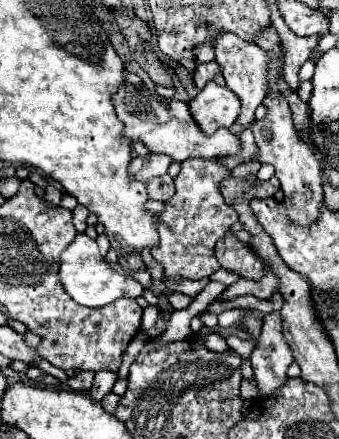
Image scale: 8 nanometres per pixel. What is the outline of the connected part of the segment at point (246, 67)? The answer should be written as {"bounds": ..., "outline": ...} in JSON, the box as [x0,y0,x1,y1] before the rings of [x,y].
{"bounds":[214,34,268,136],"outline":[[[222,34],[222,38],[218,38],[218,42],[214,44],[214,52],[216,52],[216,62],[222,66],[226,86],[236,94],[236,98],[242,104],[240,114],[238,114],[238,122],[230,128],[230,132],[234,136],[240,136],[240,132],[246,130],[254,122],[254,110],[262,104],[262,100],[266,96],[268,56],[260,46],[248,44],[246,40],[240,40],[236,34]]]}

